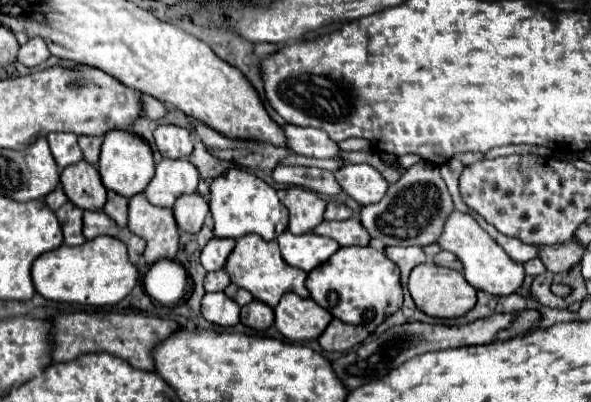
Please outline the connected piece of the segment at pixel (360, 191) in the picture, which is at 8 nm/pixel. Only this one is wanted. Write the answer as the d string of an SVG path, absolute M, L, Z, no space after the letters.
M345 164L335 172L335 180L361 206L379 202L387 192L387 180L369 164Z

